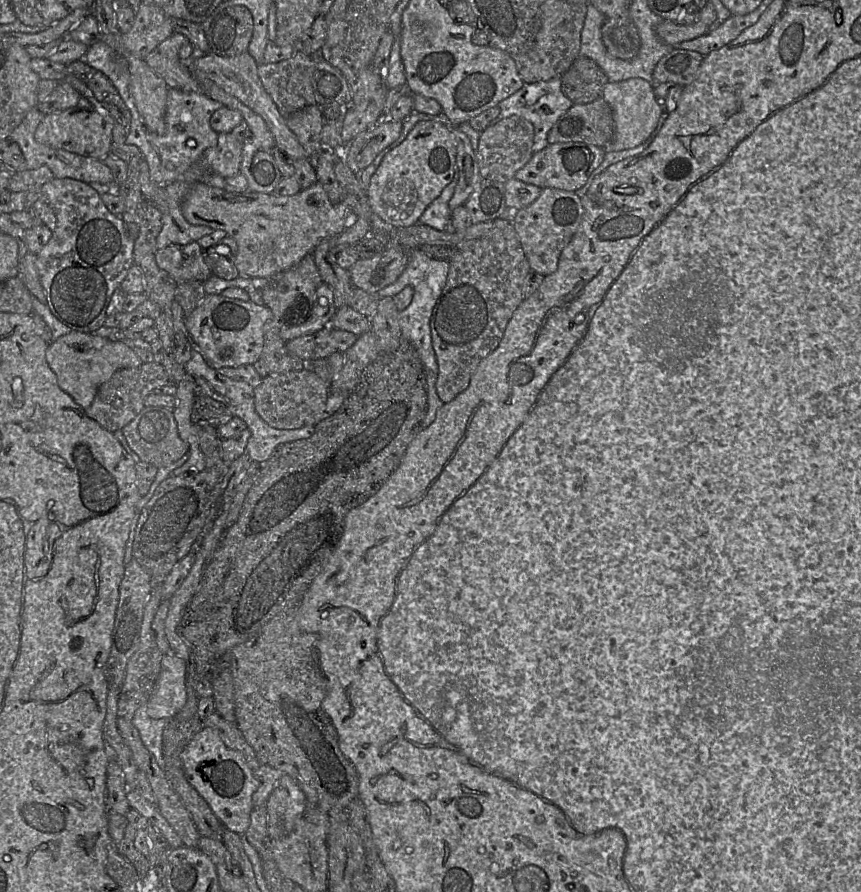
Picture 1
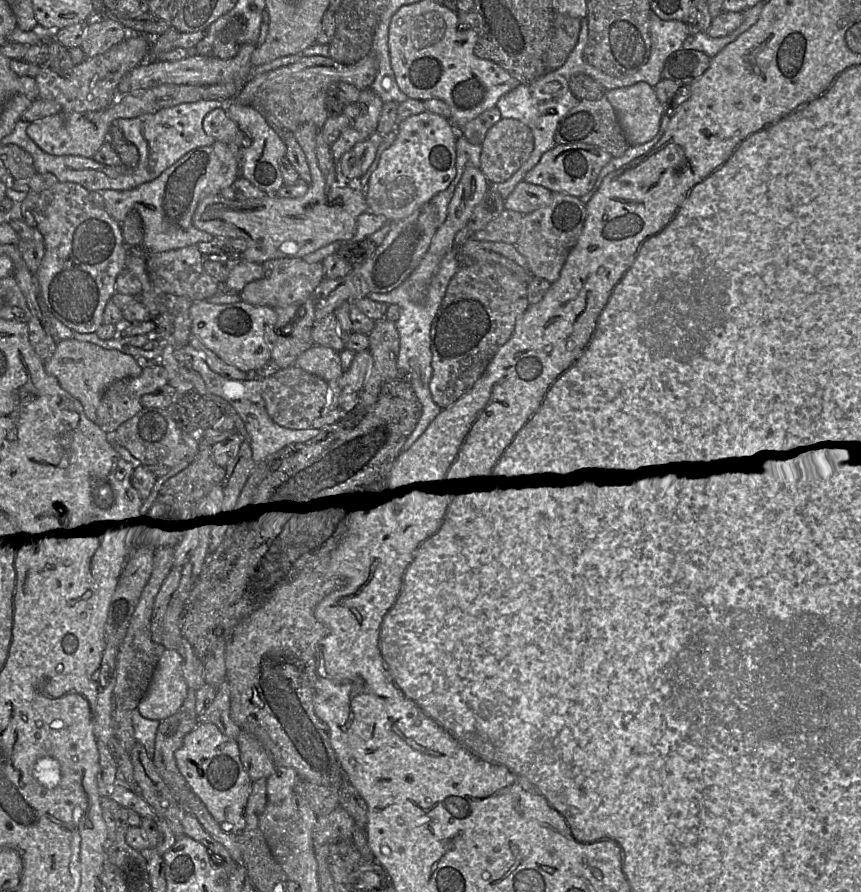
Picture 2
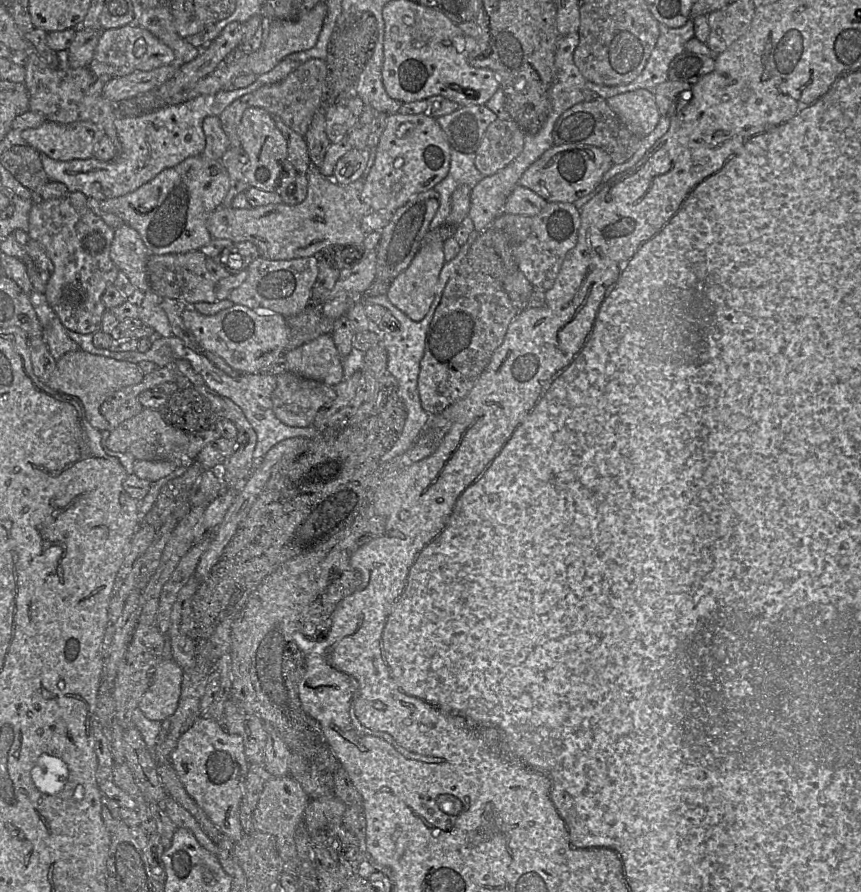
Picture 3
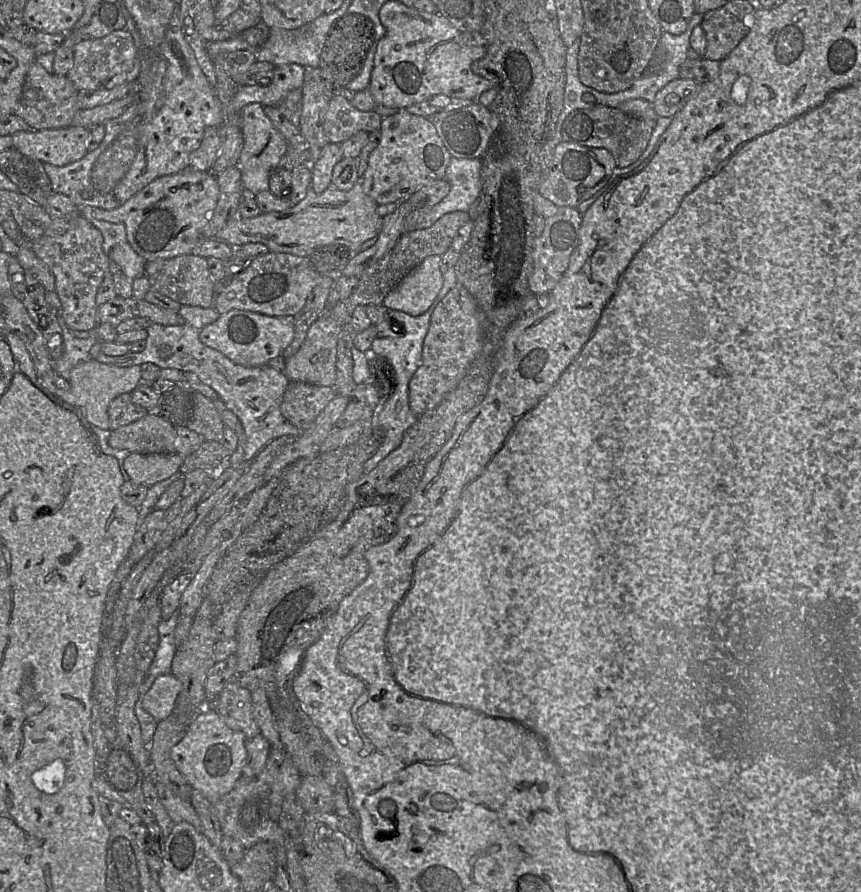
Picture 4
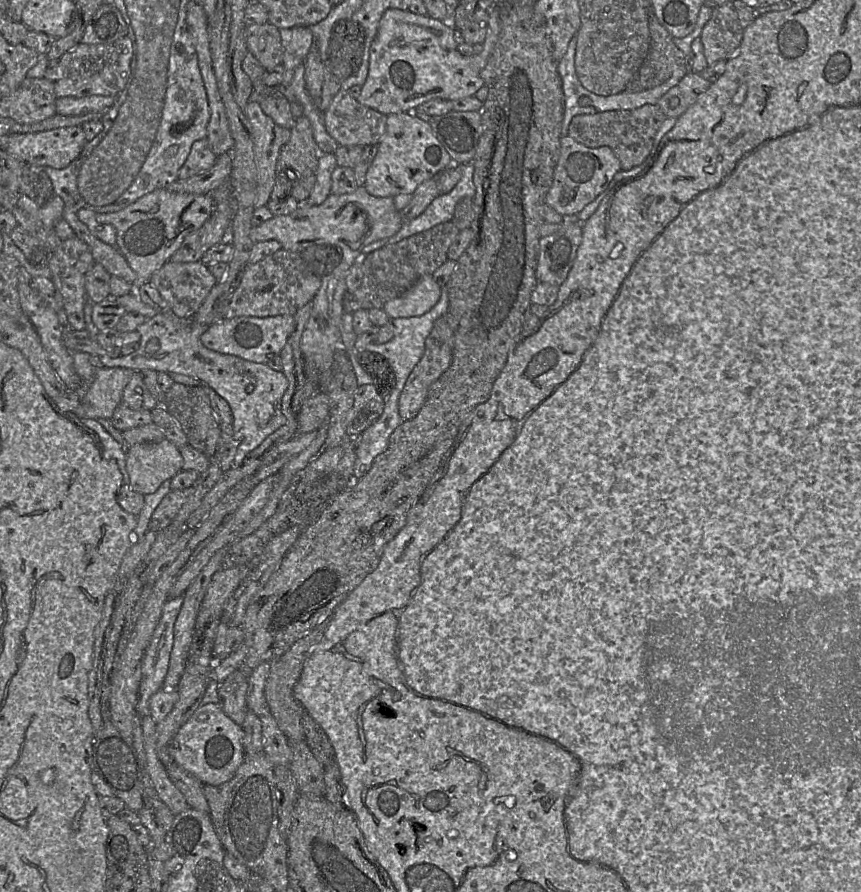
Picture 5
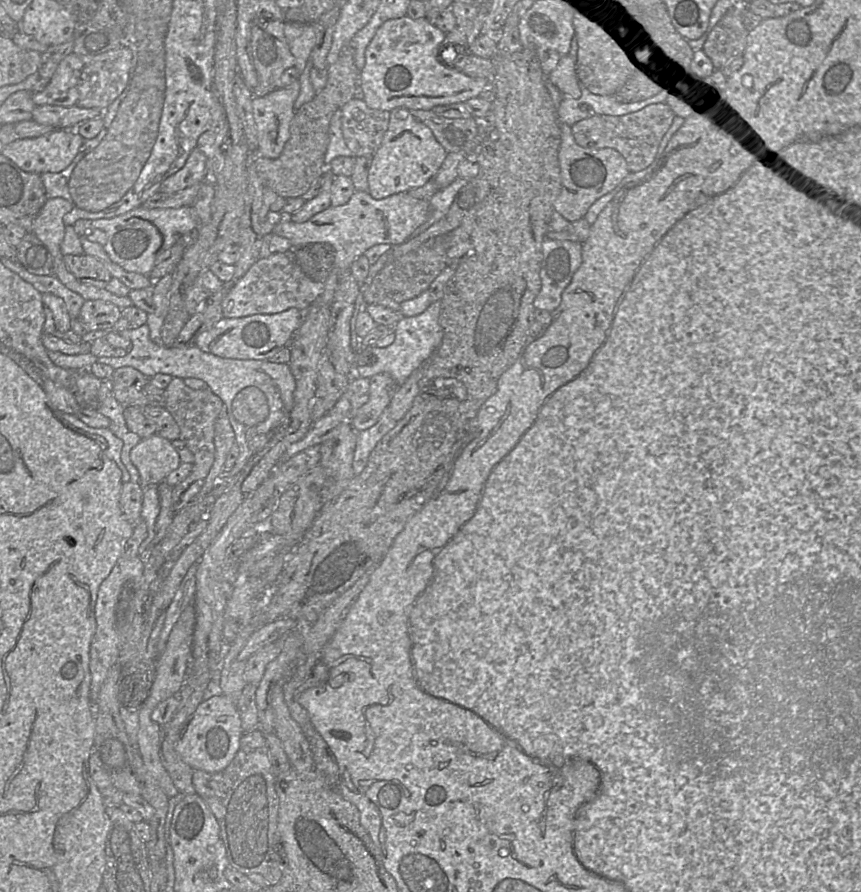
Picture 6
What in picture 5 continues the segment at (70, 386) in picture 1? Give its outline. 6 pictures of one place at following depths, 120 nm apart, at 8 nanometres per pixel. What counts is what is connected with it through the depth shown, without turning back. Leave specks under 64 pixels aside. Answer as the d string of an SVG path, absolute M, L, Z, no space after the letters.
M102 368L95 371L95 377L79 406L79 418L110 419L118 405L122 403L123 390L129 383L134 371L128 368Z

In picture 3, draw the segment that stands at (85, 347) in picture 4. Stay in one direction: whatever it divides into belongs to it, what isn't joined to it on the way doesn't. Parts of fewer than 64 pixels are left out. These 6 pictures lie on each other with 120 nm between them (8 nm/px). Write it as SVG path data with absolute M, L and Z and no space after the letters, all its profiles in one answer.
M31 294L31 296L34 299L34 309L37 317L43 327L43 340L47 344L53 358L57 361L66 353L79 350L79 345L69 337L68 330L62 325L56 313L45 301L44 296L35 296L35 294Z

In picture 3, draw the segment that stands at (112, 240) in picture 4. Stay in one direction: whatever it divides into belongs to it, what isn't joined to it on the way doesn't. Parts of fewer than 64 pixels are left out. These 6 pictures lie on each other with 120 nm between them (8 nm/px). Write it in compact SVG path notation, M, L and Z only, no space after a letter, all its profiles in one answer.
M88 198L88 207L91 211L109 227L115 229L109 255L116 267L136 288L137 298L150 290L147 274L147 261L150 253L133 228L123 223L116 215L104 213L99 206L98 200Z

